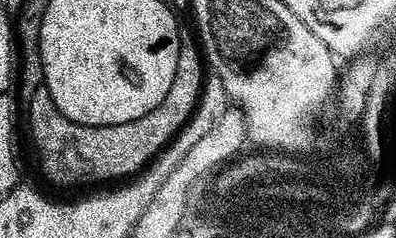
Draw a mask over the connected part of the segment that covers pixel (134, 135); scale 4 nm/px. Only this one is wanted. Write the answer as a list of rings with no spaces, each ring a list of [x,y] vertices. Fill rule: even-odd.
[[[183,42],[180,46],[180,62],[176,62],[176,78],[172,78],[172,90],[168,90],[168,98],[164,98],[156,110],[144,114],[144,118],[136,118],[136,122],[84,126],[64,118],[52,101],[42,100],[42,96],[38,96],[38,100],[34,100],[34,108],[24,109],[24,118],[30,123],[30,136],[34,139],[43,174],[52,183],[70,188],[73,184],[102,186],[105,180],[118,182],[121,176],[133,177],[141,173],[177,136],[198,107],[198,99],[204,91],[202,68],[204,72],[204,56],[199,45]]]

